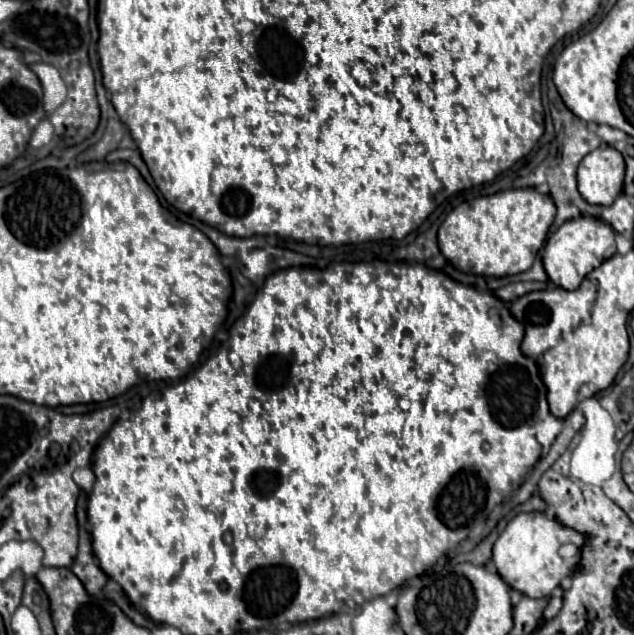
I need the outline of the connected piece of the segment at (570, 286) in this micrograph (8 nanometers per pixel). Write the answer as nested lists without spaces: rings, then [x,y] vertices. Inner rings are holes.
[[[576,218],[566,224],[562,224],[546,242],[542,260],[544,270],[548,278],[564,288],[564,290],[576,290],[586,274],[590,274],[594,268],[598,268],[602,262],[612,258],[616,254],[616,242],[614,242],[614,230],[606,226],[606,222],[598,218]]]

